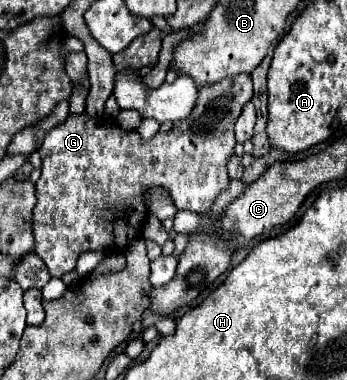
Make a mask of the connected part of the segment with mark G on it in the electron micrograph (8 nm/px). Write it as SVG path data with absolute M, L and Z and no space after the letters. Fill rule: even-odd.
M238 74L224 78L216 84L206 84L198 90L198 102L190 116L174 124L170 132L158 132L150 140L142 140L136 130L122 130L116 120L92 118L88 114L70 114L60 126L52 128L42 146L38 148L42 158L42 176L36 182L38 204L34 208L34 252L44 260L54 278L72 272L76 260L84 252L106 252L110 248L126 250L142 232L148 218L148 192L154 188L166 188L178 210L190 210L206 214L214 200L228 190L228 160L234 156L234 124L242 112L242 106L252 100L252 78Z

